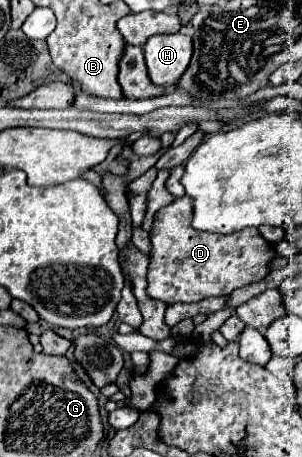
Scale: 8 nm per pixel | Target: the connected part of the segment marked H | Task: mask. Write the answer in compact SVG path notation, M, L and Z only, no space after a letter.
M184 33L150 37L144 45L144 57L152 83L172 87L190 63L192 39Z

